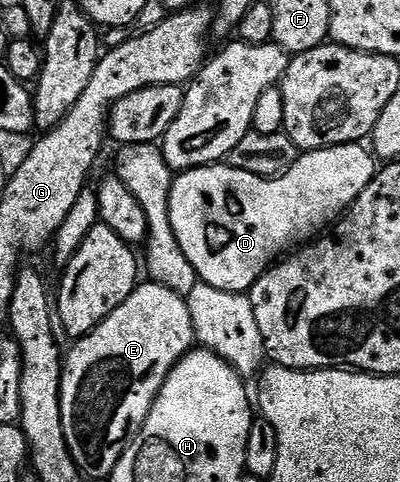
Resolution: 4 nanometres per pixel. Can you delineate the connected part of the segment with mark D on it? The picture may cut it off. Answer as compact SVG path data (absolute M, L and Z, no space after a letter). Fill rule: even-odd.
M361 144L332 146L326 150L310 150L302 153L300 157L298 157L295 165L292 166L286 174L279 174L276 178L260 178L258 174L243 172L239 168L228 164L197 166L194 170L186 170L178 173L176 177L174 177L171 196L169 197L169 219L171 220L171 228L175 232L175 240L179 240L179 248L183 248L183 256L187 256L187 260L191 260L191 264L195 268L195 272L200 281L211 284L215 288L223 288L227 292L244 294L252 290L254 284L261 278L261 275L290 249L290 247L288 248L289 242L293 245L293 248L300 247L302 244L308 243L314 236L320 235L322 231L324 231L321 230L324 226L326 226L326 228L332 227L334 223L344 215L345 211L353 205L357 197L361 195L363 188L367 188L367 184L371 184L371 180L377 175L378 169L379 166L375 161L374 155Z

